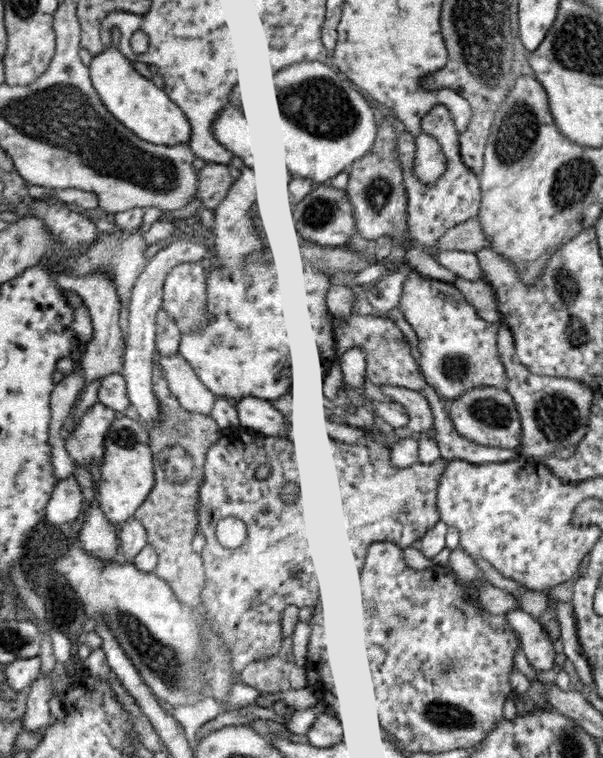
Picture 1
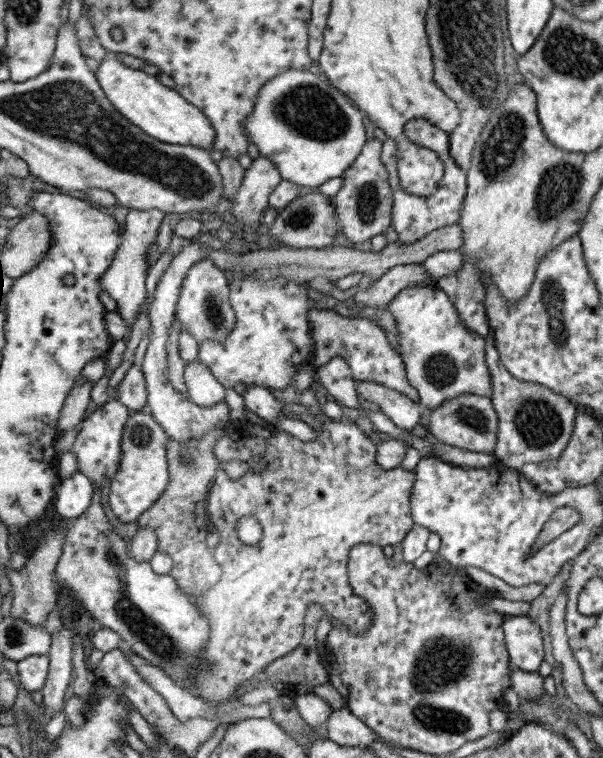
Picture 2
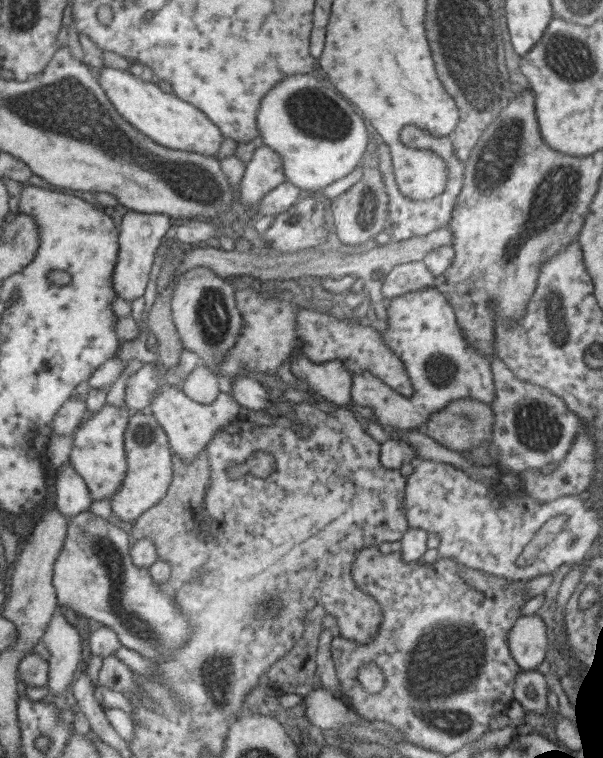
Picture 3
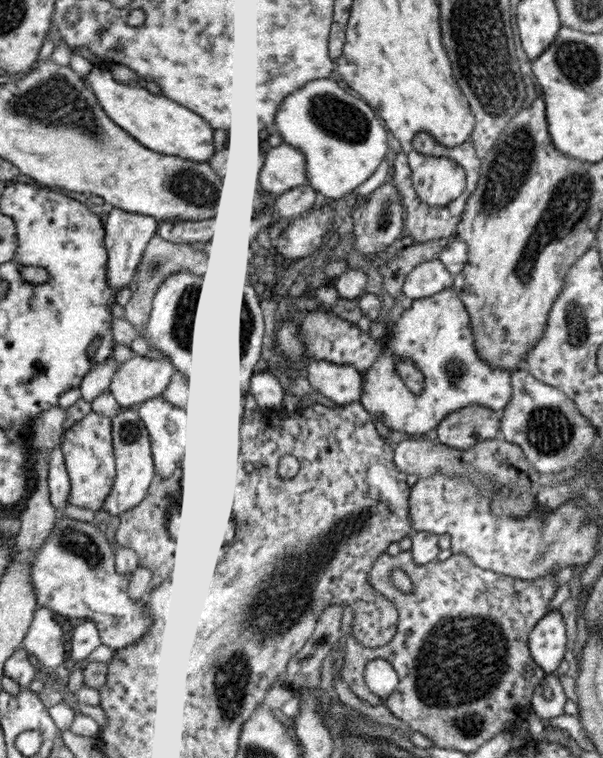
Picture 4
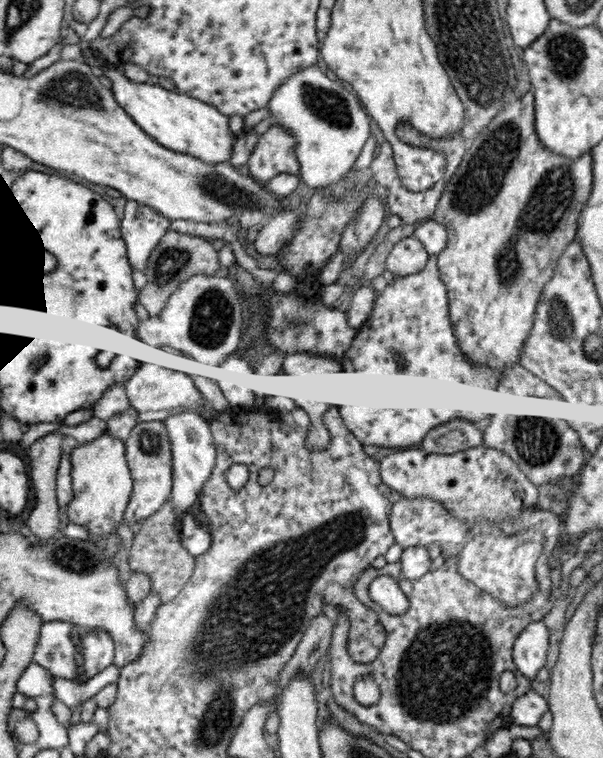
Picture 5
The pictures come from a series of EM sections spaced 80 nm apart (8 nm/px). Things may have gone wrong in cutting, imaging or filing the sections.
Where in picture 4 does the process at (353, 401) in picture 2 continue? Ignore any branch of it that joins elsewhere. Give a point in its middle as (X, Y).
(342, 384)

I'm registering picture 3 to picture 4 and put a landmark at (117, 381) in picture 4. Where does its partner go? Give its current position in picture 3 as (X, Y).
(132, 383)

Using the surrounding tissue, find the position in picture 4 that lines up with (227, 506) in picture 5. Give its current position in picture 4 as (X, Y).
(252, 499)

